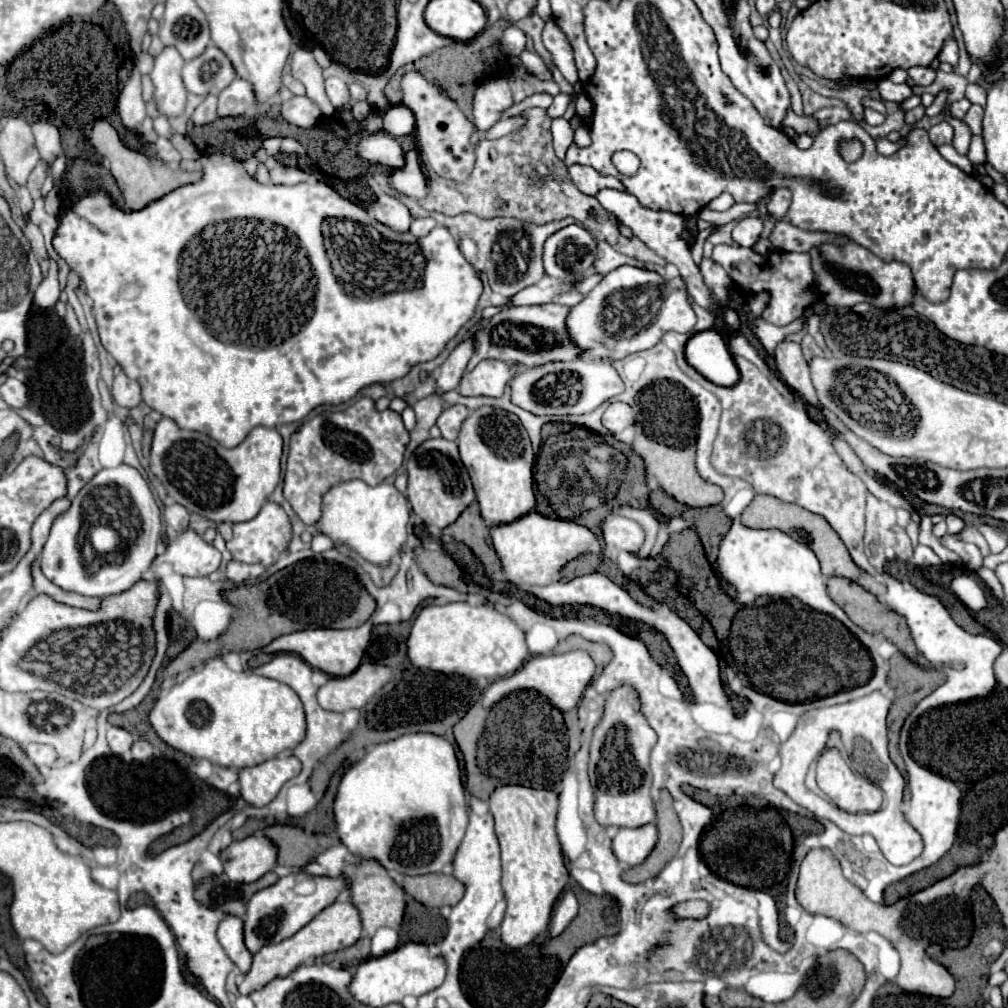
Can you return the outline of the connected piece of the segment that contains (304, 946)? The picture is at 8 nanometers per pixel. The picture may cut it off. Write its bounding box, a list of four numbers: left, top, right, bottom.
[238,902,362,994]

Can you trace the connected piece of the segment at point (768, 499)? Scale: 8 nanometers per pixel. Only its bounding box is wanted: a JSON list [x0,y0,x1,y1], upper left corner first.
[740,494,884,596]

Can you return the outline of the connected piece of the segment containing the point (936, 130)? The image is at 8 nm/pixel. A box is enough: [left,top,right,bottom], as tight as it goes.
[928,122,954,146]

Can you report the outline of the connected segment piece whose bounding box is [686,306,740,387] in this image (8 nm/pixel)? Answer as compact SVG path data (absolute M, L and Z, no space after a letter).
M724 306L722 308L722 330L704 330L694 334L686 344L686 360L688 364L700 372L706 380L718 386L733 386L740 379L732 354L728 350L726 336L730 330L738 330L738 314Z

